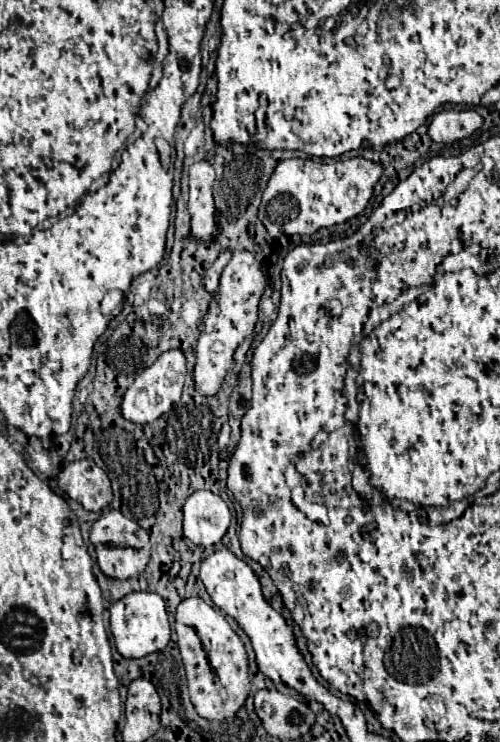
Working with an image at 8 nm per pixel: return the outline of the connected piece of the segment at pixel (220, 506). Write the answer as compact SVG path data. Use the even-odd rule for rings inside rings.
M195 491L183 505L183 535L201 547L221 541L231 525L227 503L211 491Z

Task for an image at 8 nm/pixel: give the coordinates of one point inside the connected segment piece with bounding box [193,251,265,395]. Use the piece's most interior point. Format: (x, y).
(232, 315)

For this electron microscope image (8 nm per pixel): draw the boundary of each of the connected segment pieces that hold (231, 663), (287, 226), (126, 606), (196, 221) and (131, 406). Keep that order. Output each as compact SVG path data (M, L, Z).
M189 597L179 603L175 613L175 631L189 683L189 697L197 715L207 721L225 721L233 717L251 693L245 643L231 629L225 617L201 597Z
M311 157L285 159L275 167L263 191L259 219L271 235L313 235L321 227L333 227L363 213L381 175L383 165L365 157L329 163Z
M147 591L129 593L121 601L113 603L109 611L111 611L111 633L115 639L115 647L123 657L139 659L167 647L171 637L171 625L161 595Z
M197 161L189 167L189 213L191 231L197 239L211 239L215 235L215 205L211 185L215 171L209 161Z
M173 349L162 353L149 369L145 369L141 375L137 375L133 385L125 391L123 401L119 405L121 415L131 423L141 423L141 425L153 423L163 413L171 411L173 403L177 403L181 399L186 374L186 358L181 350Z

